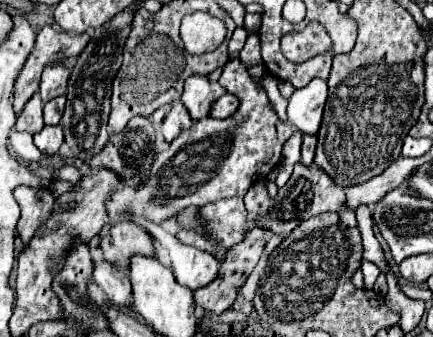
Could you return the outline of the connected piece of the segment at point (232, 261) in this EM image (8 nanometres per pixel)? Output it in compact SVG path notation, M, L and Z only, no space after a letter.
M254 227L252 231L248 231L244 241L228 249L216 281L194 291L196 305L212 313L222 313L234 303L236 291L244 285L246 277L252 273L266 247L264 233L266 229Z

